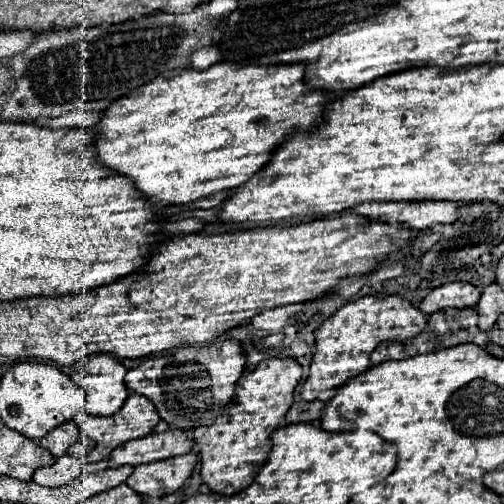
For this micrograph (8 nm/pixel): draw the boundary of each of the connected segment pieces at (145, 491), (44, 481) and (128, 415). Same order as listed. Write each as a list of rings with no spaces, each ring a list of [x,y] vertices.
[[[188,452],[182,456],[174,456],[170,460],[158,460],[154,464],[142,464],[134,468],[126,484],[142,494],[144,498],[150,496],[166,496],[176,492],[184,482],[192,476],[192,470],[196,466],[196,452]]]
[[[64,454],[60,458],[56,458],[56,462],[52,466],[38,468],[34,472],[34,482],[40,486],[64,486],[82,472],[84,464],[86,464],[86,460],[82,460],[74,454]]]
[[[130,394],[128,400],[124,402],[124,406],[110,418],[100,418],[100,416],[92,416],[88,414],[86,410],[82,410],[78,416],[76,416],[76,424],[78,428],[82,430],[84,436],[92,438],[96,442],[96,448],[90,452],[88,456],[88,462],[96,462],[96,460],[102,460],[102,458],[108,458],[110,452],[128,442],[128,440],[134,440],[134,438],[142,438],[146,434],[150,434],[154,430],[154,426],[158,424],[158,412],[154,408],[154,404],[146,398],[146,396],[140,396],[140,394]]]

